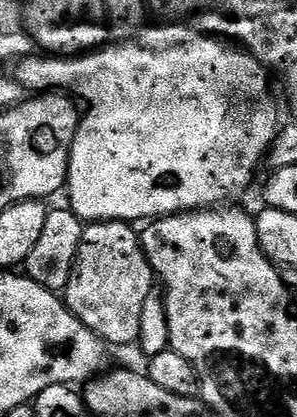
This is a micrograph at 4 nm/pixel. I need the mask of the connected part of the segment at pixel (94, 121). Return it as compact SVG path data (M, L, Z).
M167 21L171 23L163 23L160 27L144 26L142 30L138 32L140 34L136 39L127 39L124 43L112 42L110 45L104 45L96 50L88 51L82 55L74 57L48 57L43 53L32 53L24 55L22 59L18 60L17 67L19 67L19 75L17 74L17 81L22 88L29 90L31 93L47 93L54 89L59 93L66 93L76 100L81 101L83 99L82 106L85 110L82 112L79 128L77 129L77 137L73 137L73 149L71 150L71 156L69 157L69 169L67 170L67 185L65 188L66 194L71 194L71 203L69 203L70 210L74 211L77 218L86 221L87 223L130 223L132 225L138 224L138 219L142 221L150 221L153 219L161 219L164 215L180 215L183 211L198 211L200 209L210 209L216 205L226 204L228 201L235 201L238 195L243 195L251 187L251 182L255 179L255 170L258 169L262 163L268 158L271 146L275 144L275 138L280 133L281 122L279 123L279 107L275 104L275 99L271 96L271 83L269 78L269 72L260 59L256 59L250 51L244 49L242 46L236 45L231 41L224 41L222 38L214 35L208 35L205 31L200 31L198 27L194 25L188 25L183 21Z

